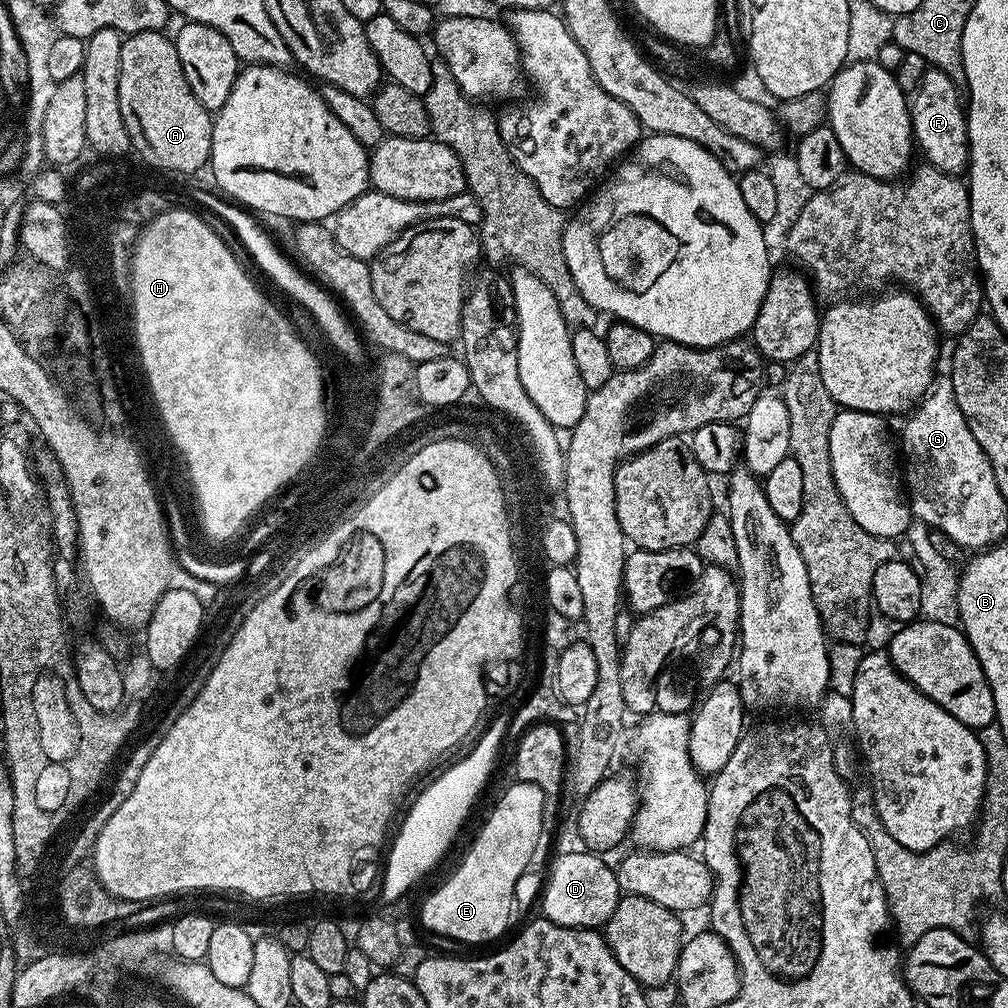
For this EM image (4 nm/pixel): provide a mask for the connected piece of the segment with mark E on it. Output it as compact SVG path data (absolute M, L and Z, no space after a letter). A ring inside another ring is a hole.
M512 782L501 794L456 873L425 902L420 920L430 931L464 944L484 944L498 939L507 930L516 887L536 848L541 847L543 801L538 786L523 782Z

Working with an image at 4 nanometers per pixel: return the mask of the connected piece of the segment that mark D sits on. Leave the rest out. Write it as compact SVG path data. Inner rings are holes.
M597 853L562 854L552 864L546 890L542 898L543 917L556 925L567 928L600 928L607 924L610 915L614 914L622 895L618 886L615 869L603 861Z

